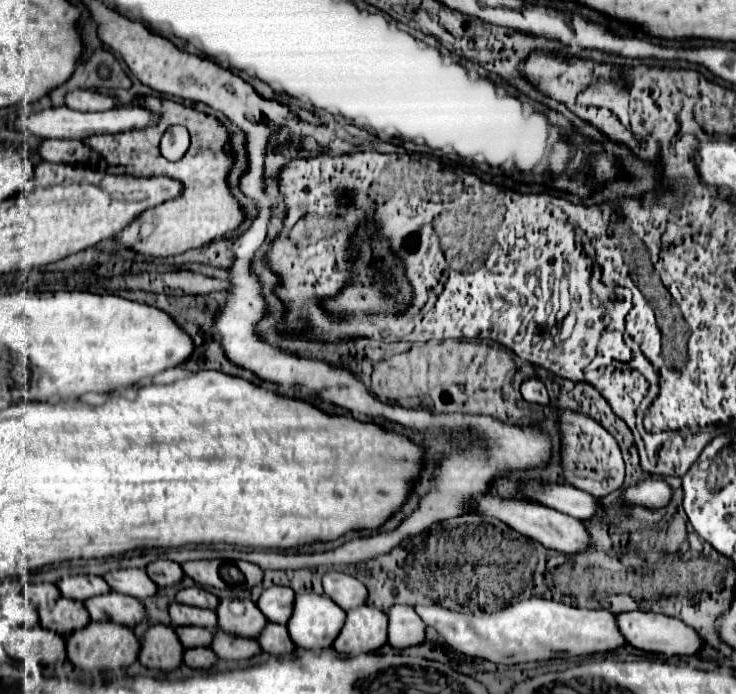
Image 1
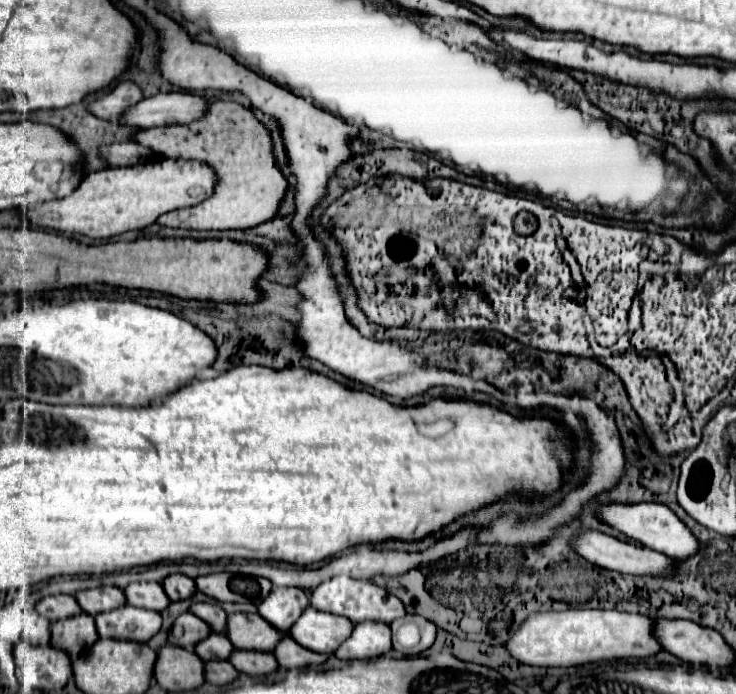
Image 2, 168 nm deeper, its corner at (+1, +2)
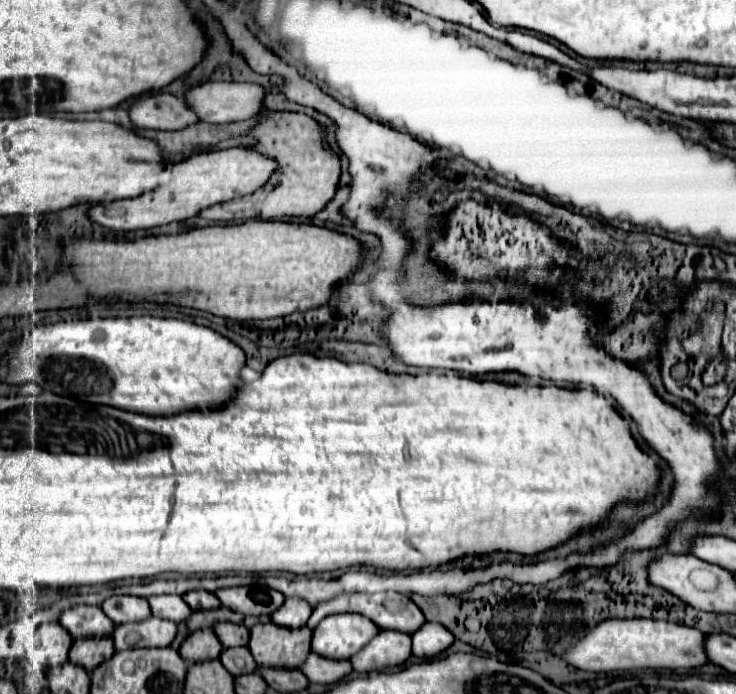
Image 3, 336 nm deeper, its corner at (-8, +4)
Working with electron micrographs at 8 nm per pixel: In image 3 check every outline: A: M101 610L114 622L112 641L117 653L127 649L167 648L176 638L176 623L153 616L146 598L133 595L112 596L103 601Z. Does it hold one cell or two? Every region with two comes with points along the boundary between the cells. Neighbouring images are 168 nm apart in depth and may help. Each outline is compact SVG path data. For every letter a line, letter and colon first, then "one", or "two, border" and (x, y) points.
A: two, border (152, 616), (133, 621), (115, 625)

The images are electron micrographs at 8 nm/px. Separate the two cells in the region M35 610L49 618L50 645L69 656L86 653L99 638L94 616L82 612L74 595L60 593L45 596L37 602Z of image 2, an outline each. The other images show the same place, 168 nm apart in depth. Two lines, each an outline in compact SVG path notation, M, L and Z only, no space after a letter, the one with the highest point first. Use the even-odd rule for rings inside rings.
M63 593L41 598L41 600L37 602L35 610L37 610L41 616L49 618L49 621L66 619L82 614L81 607L77 604L74 595Z
M86 612L50 621L50 645L67 652L69 656L86 653L98 638L94 616Z

